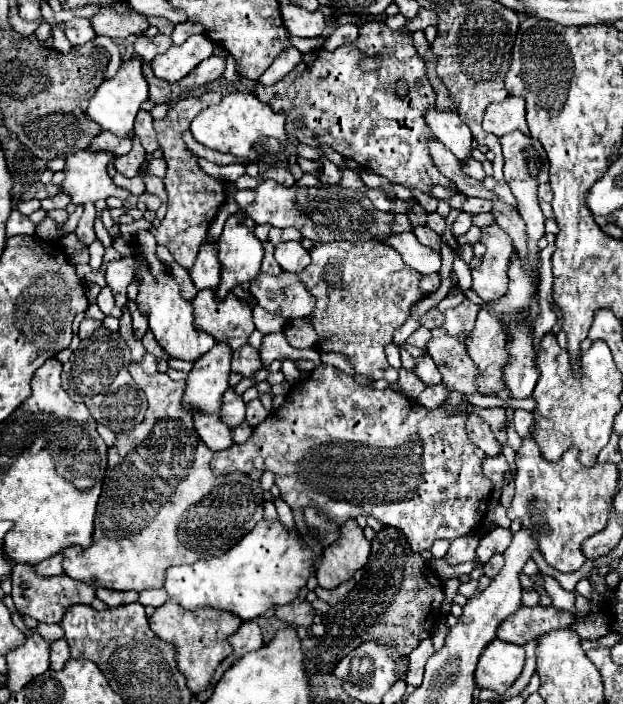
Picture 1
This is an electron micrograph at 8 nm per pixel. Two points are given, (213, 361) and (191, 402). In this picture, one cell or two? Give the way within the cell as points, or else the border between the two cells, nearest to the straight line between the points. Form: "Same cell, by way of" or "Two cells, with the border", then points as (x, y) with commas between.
Same cell, by way of (208, 374)

